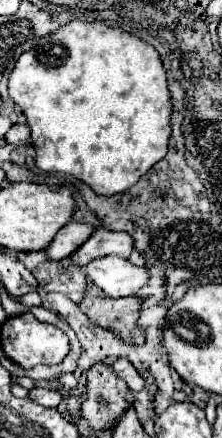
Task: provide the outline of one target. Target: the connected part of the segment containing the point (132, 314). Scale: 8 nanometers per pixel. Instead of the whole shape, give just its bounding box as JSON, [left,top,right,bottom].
[79,293,141,341]

